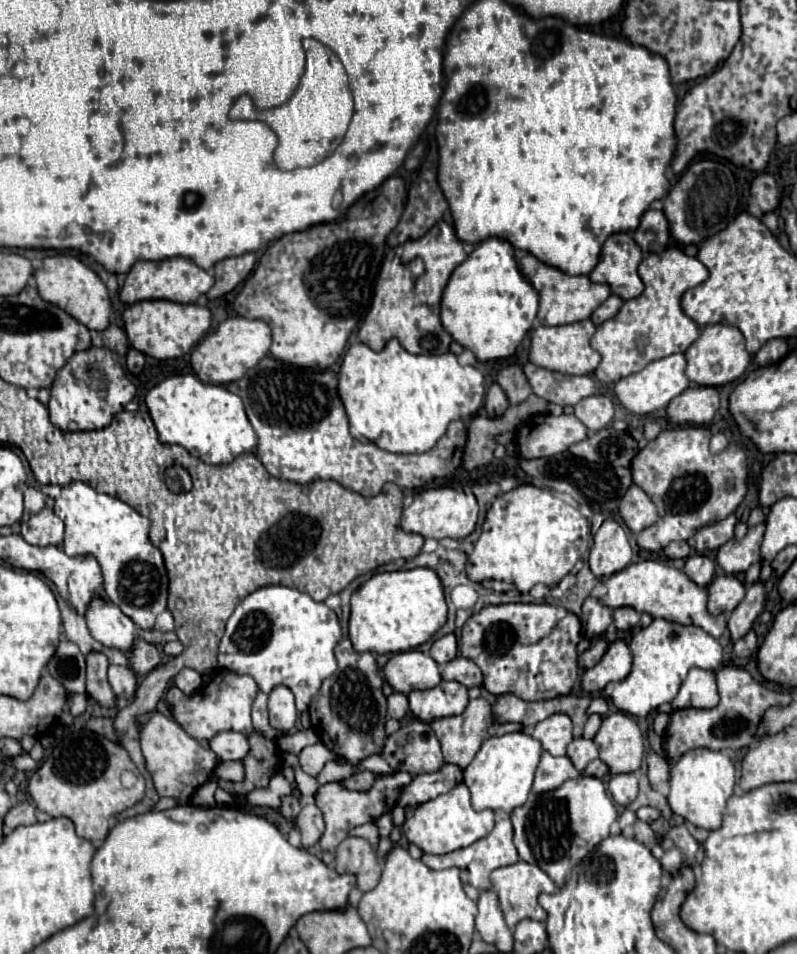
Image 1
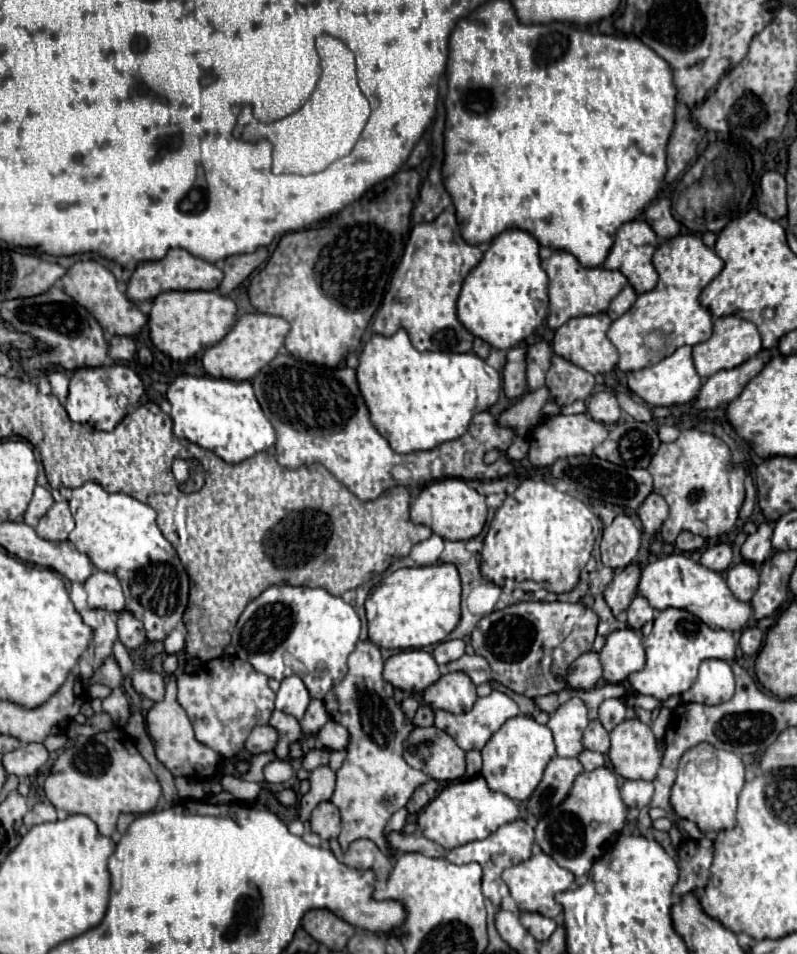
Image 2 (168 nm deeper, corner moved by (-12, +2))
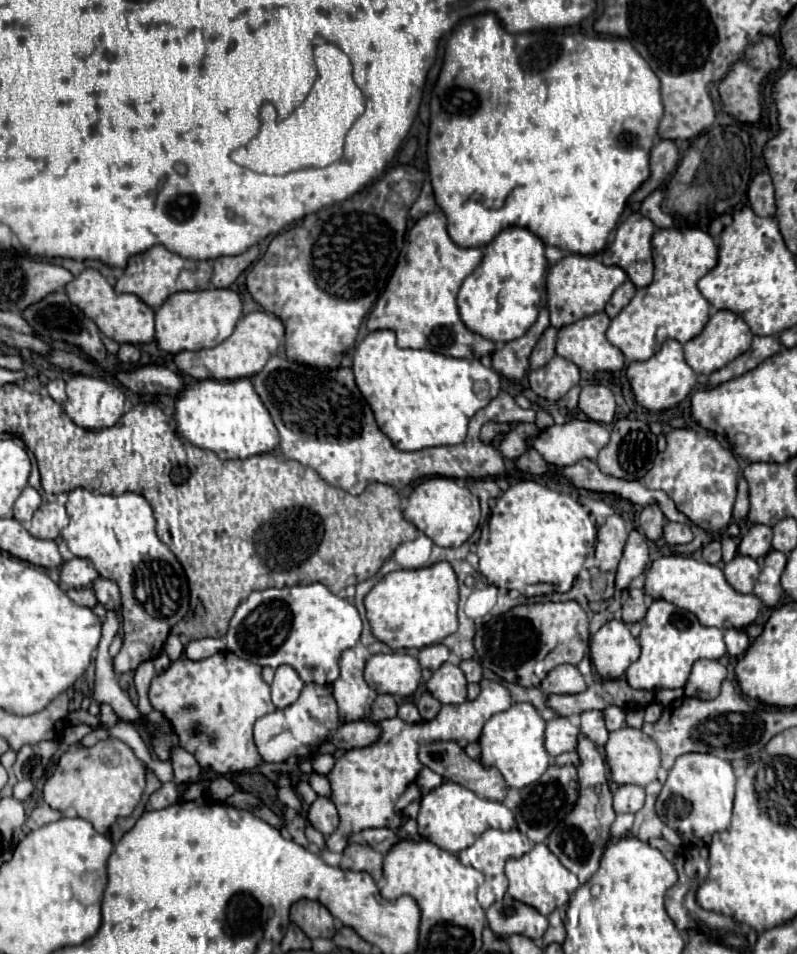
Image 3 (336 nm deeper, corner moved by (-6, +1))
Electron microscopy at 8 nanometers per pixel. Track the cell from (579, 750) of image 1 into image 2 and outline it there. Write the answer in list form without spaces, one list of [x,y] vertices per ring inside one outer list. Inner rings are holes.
[[[599,719],[589,721],[587,729],[583,731],[583,747],[589,751],[599,751],[599,753],[609,751],[609,733],[603,729]]]

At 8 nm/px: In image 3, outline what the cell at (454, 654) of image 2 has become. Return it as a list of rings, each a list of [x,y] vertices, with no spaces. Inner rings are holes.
[[[433,644],[433,646],[425,646],[417,658],[423,668],[437,670],[441,664],[449,660],[449,656],[451,656],[451,650],[445,644]]]

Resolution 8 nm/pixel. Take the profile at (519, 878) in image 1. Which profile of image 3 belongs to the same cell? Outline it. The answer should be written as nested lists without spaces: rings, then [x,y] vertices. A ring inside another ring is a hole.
[[[535,844],[533,850],[519,860],[509,860],[505,866],[505,874],[509,880],[507,892],[511,894],[511,898],[533,906],[543,916],[549,916],[555,908],[565,906],[569,902],[569,896],[579,888],[577,876],[571,874],[545,844]]]

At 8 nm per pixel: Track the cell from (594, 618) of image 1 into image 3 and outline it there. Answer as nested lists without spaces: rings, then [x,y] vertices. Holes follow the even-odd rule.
[[[633,530],[629,534],[623,558],[621,558],[617,574],[615,574],[615,588],[619,592],[627,590],[631,586],[631,582],[639,574],[643,574],[643,570],[647,568],[647,562],[649,562],[649,548],[647,548],[645,536],[641,532]]]

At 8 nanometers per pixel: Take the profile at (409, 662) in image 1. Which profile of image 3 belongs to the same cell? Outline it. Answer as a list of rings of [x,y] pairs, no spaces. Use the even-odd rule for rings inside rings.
[[[375,654],[367,660],[365,680],[379,694],[411,696],[421,684],[423,668],[409,654]]]

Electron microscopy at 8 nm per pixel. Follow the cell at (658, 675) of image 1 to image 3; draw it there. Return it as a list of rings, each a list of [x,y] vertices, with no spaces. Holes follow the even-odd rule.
[[[653,600],[653,604],[649,606],[647,616],[641,620],[639,644],[641,644],[641,658],[627,668],[625,678],[631,688],[649,692],[683,688],[695,660],[699,658],[719,660],[727,652],[723,642],[723,630],[701,626],[691,612],[681,610],[665,600]]]

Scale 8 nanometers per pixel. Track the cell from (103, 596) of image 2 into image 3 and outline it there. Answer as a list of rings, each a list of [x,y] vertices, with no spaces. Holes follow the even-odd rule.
[[[73,558],[61,566],[61,582],[65,582],[67,588],[91,588],[93,582],[99,578],[99,572],[89,560]]]

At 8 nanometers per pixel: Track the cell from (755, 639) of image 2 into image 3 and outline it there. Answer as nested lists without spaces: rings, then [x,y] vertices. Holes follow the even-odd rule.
[[[727,630],[725,644],[731,656],[741,656],[749,648],[749,636],[745,630]]]

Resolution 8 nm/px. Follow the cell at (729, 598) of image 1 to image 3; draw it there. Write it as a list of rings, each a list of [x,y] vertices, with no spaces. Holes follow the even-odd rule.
[[[735,556],[729,564],[723,566],[727,582],[741,594],[751,594],[755,580],[759,576],[759,566],[749,556]]]

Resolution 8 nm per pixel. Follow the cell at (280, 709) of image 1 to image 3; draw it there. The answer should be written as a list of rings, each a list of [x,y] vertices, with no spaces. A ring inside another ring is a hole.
[[[279,666],[275,670],[275,678],[273,678],[273,684],[271,684],[271,698],[273,698],[275,708],[291,706],[299,698],[303,686],[305,684],[299,680],[299,676],[293,668]]]

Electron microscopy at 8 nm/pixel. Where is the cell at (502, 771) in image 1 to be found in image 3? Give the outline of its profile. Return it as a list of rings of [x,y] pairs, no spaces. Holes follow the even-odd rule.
[[[513,704],[509,710],[499,712],[487,720],[479,736],[481,764],[485,768],[497,768],[507,788],[525,788],[533,784],[551,764],[551,756],[543,746],[545,720],[531,704]]]

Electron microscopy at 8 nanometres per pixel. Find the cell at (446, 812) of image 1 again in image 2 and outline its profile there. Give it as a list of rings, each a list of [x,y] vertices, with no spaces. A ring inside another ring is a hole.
[[[477,775],[473,779],[451,783],[441,789],[441,793],[419,813],[417,825],[427,839],[439,843],[445,849],[453,849],[477,839],[485,839],[513,819],[519,819],[519,807],[515,801],[507,795],[491,791],[483,775]]]

